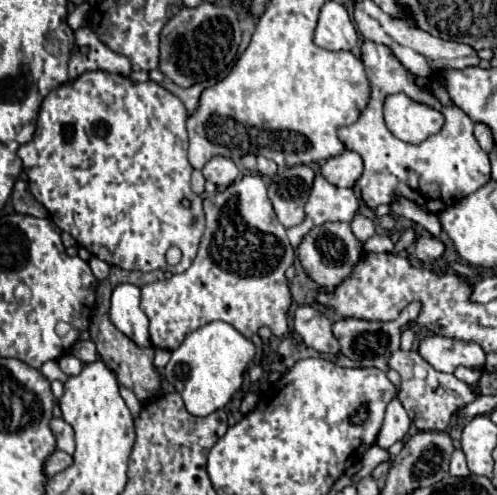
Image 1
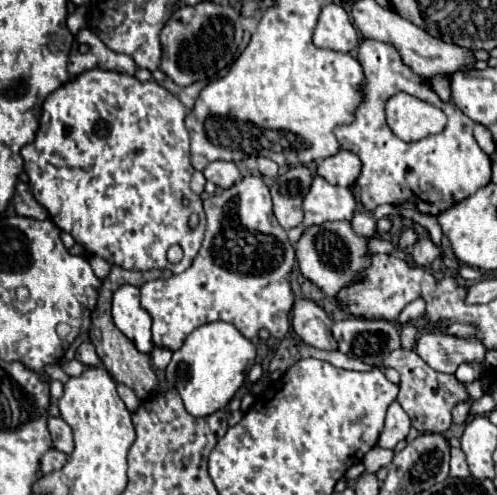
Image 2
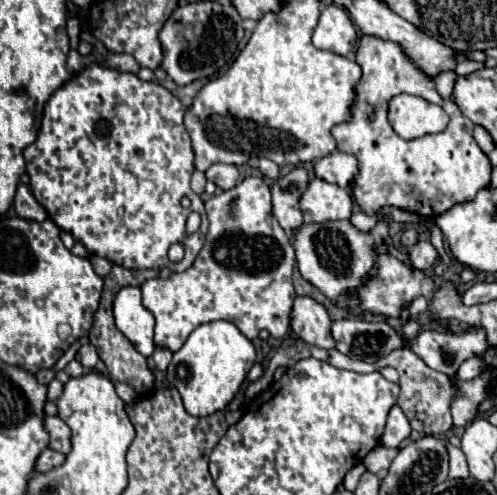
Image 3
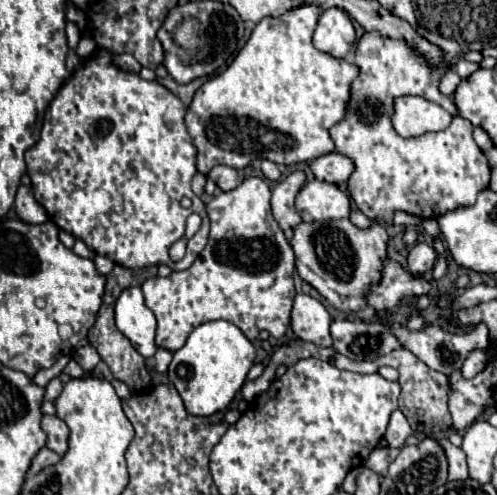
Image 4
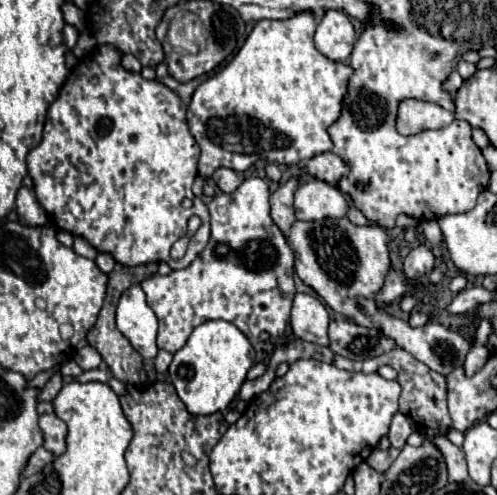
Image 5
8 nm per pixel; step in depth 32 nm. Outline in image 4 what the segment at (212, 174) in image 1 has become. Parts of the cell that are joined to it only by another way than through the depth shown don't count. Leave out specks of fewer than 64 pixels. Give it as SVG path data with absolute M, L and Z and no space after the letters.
M216 166L216 168L212 168L212 172L208 174L208 178L212 178L222 192L230 192L230 190L234 190L240 184L238 172L234 168L228 168L228 166Z

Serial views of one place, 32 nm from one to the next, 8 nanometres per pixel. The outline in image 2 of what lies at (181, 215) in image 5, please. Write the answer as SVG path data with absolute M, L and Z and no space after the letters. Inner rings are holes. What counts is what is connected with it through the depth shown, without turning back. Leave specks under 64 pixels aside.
M102 68L86 70L48 96L36 138L20 152L30 178L30 190L48 210L52 222L72 234L88 254L100 256L126 270L168 268L174 274L184 272L196 258L206 232L202 200L190 190L194 168L190 162L190 138L184 128L184 116L184 104L154 80L140 82L130 74ZM182 198L190 200L190 208L182 206ZM192 212L200 216L196 230L188 228L188 216ZM172 244L184 250L184 258L178 264L170 264L166 258Z

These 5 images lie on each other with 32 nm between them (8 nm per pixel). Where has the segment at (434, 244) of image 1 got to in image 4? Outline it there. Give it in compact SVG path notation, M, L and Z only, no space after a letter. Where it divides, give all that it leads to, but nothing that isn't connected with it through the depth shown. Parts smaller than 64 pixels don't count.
M418 242L410 252L408 252L408 258L406 258L406 270L412 274L412 276L424 276L428 270L432 270L436 262L436 252L430 244L426 242Z

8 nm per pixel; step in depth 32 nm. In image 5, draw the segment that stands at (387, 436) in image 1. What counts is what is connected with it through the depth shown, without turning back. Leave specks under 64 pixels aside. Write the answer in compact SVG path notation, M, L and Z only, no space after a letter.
M396 412L396 416L392 418L392 424L390 424L390 432L388 432L390 444L400 450L406 444L406 440L408 440L410 434L412 434L412 426L408 424L406 416L400 414L400 412Z

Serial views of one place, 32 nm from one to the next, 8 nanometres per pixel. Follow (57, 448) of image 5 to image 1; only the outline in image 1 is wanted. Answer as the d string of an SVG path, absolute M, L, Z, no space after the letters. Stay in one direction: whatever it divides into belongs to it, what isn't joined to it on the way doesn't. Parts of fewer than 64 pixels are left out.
M52 418L50 428L52 428L52 434L56 438L56 448L66 452L66 454L72 454L74 452L74 430L72 430L72 426L68 422L64 422L62 418Z

